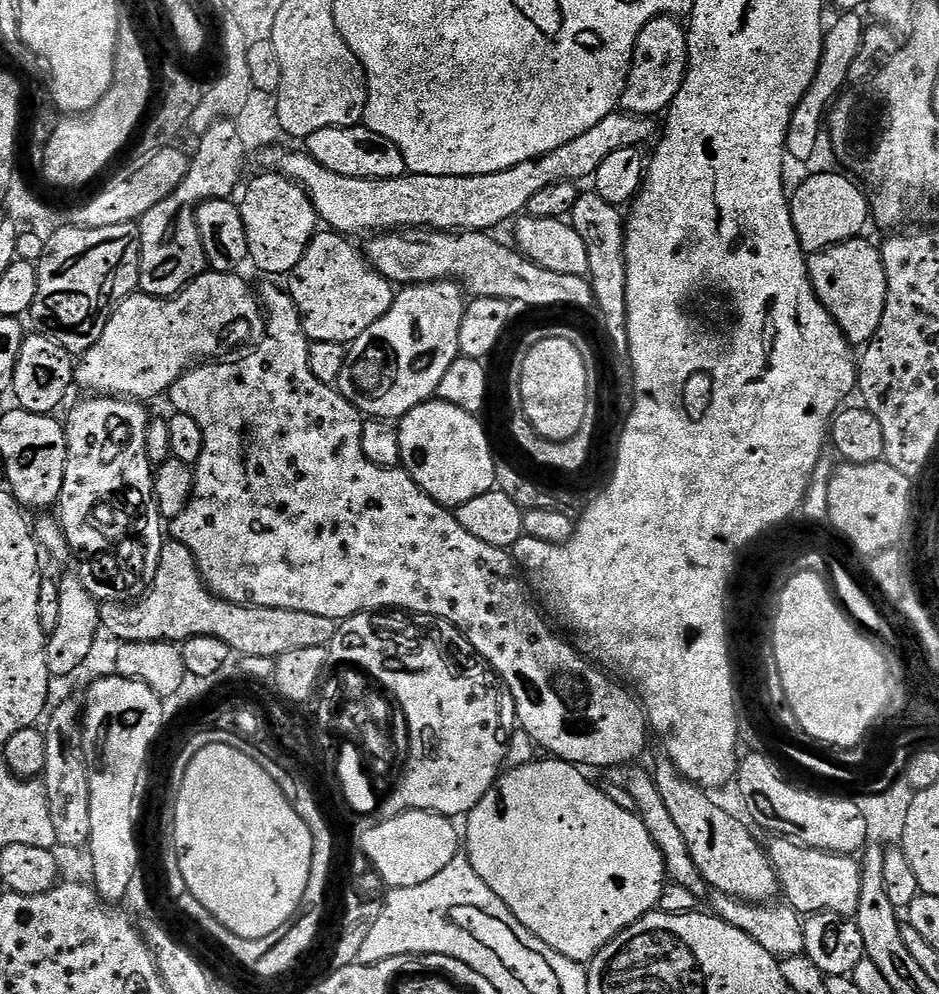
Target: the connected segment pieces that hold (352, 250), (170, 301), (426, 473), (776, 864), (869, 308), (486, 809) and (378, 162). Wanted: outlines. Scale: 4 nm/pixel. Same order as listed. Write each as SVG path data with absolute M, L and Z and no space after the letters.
M331 230L317 231L316 235L312 237L312 240L308 243L306 250L302 254L302 262L298 262L298 266L294 266L294 270L287 277L286 291L288 295L291 296L294 306L298 310L300 321L304 327L305 334L308 335L309 341L317 340L318 342L338 342L339 344L345 346L353 344L359 336L366 334L366 330L370 330L370 326L374 326L374 322L378 322L378 318L385 316L385 314L392 308L392 303L396 297L397 289L382 274L378 274L376 269L368 263L365 253L361 251L361 249L359 252L359 250L356 249L355 246L348 240L351 239L349 239L347 235L339 232L334 232Z
M206 270L171 298L147 296L139 290L133 292L110 314L106 330L102 330L102 338L98 338L98 342L94 342L94 346L90 346L90 350L83 352L75 361L75 387L85 388L88 391L85 393L96 396L149 402L155 396L163 397L189 368L201 362L227 357L224 356L227 352L232 352L243 344L251 345L257 338L263 337L266 316L254 288L252 292L251 286L242 277L243 275L234 272Z
M433 398L414 406L398 421L398 450L400 451L399 467L410 474L410 478L424 493L442 507L455 510L462 502L470 502L470 498L478 498L478 494L486 494L496 488L495 464L497 457L492 456L492 444L480 425L481 417L472 415L458 406Z
M777 836L769 841L766 851L772 869L776 871L783 899L791 908L801 914L829 912L855 917L858 898L862 895L862 864L855 855L843 856L837 852L803 848L801 844L795 844L784 836Z
M864 239L847 240L807 257L813 292L853 346L866 346L871 342L882 322L882 310L886 310L888 283L880 250L875 243L872 245Z
M534 758L526 766L501 771L496 784L482 798L482 802L478 802L478 806L474 806L474 810L468 813L466 817L468 825L462 828L462 836L466 841L466 855L478 878L482 878L482 882L486 882L486 886L490 886L490 890L494 890L494 894L498 894L498 898L506 902L510 914L514 914L514 918L518 918L518 922L522 922L522 926L526 926L530 934L542 938L546 946L550 946L566 958L590 962L598 954L598 950L605 948L618 933L626 930L634 922L642 919L647 912L657 907L666 883L664 859L658 848L654 846L654 840L647 833L646 826L633 809L618 806L618 802L610 799L603 787L600 789L598 785L591 784L577 765L555 758L540 759Z
M363 126L314 130L314 134L306 137L306 144L308 156L314 158L318 166L334 170L334 174L342 174L346 178L389 180L403 176L406 172L398 146L394 146L394 142L386 142L382 134L374 134L374 130Z

